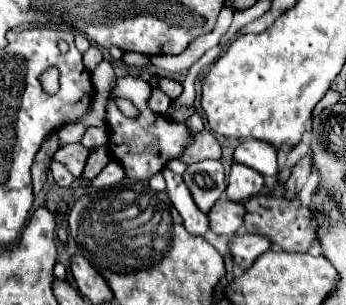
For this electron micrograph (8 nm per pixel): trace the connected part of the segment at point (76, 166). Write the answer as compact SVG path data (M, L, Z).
M72 143L72 145L64 145L56 151L54 159L60 161L62 165L66 165L66 169L74 175L74 177L80 177L82 175L82 169L90 157L92 149L84 147L82 143Z

